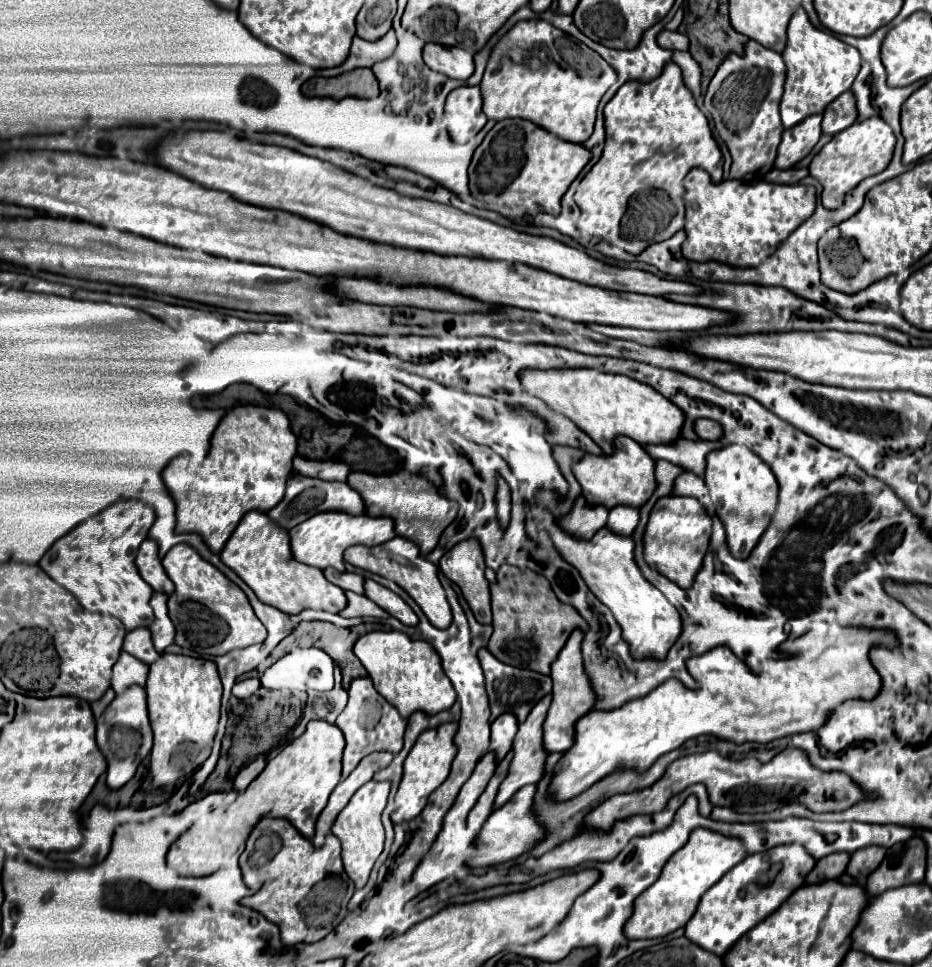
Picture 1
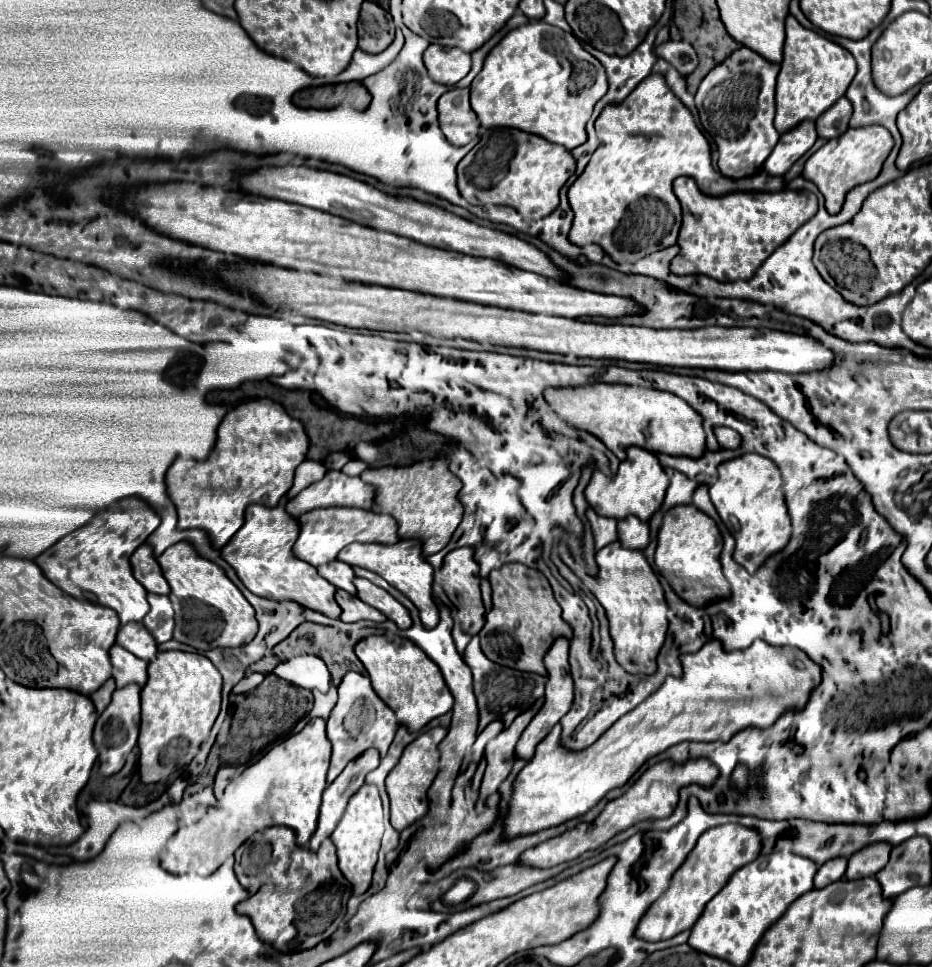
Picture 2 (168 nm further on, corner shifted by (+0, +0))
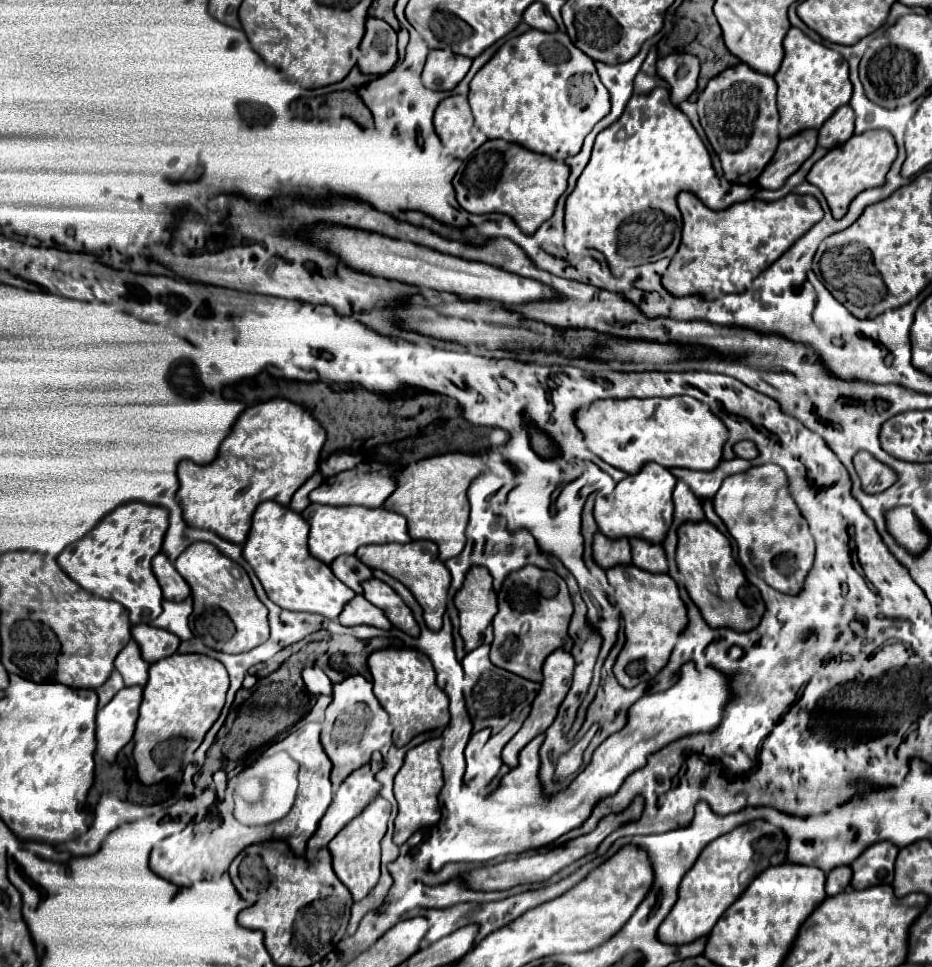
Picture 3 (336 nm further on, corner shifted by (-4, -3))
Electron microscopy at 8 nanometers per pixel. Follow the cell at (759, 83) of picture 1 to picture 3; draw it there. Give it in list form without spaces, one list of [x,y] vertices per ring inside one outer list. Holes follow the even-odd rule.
[[[739,63],[709,81],[697,99],[701,127],[721,159],[725,179],[731,183],[753,185],[765,165],[771,161],[779,145],[779,113],[775,105],[775,79],[753,71],[749,65]]]

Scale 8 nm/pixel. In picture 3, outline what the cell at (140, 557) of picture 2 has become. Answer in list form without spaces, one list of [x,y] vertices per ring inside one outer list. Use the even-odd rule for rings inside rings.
[[[165,553],[157,555],[157,559],[153,559],[153,571],[161,583],[165,599],[183,601],[191,595],[189,583],[179,575],[179,571],[175,569],[175,565],[169,561],[169,557]]]

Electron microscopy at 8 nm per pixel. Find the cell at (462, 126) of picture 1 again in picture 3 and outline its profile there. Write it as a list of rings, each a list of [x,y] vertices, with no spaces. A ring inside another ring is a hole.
[[[465,95],[443,99],[435,111],[435,131],[445,151],[455,159],[467,159],[487,137],[473,127],[473,115]]]

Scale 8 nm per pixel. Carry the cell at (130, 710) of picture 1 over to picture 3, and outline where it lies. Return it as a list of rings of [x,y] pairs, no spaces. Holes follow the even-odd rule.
[[[123,687],[105,707],[97,711],[97,753],[113,763],[117,753],[131,741],[143,687]]]

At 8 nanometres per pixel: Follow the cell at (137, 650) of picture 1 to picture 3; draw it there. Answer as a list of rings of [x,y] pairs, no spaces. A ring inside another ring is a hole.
[[[145,623],[133,625],[131,633],[133,633],[133,639],[139,643],[141,655],[147,663],[157,663],[159,659],[173,655],[181,643],[177,635]]]

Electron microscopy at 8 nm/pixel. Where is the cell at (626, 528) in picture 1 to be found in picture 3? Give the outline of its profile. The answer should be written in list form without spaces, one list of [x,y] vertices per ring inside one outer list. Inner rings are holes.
[[[631,543],[633,563],[649,573],[667,573],[669,565],[663,547],[649,547],[649,543]]]

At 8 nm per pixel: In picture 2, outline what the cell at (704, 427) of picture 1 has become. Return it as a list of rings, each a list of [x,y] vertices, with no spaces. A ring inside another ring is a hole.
[[[715,428],[715,438],[721,448],[737,448],[739,446],[737,432],[733,432],[729,428]]]

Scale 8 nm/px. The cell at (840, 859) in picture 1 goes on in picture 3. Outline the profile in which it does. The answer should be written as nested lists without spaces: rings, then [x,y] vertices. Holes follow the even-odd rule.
[[[837,867],[833,869],[829,875],[827,875],[827,895],[837,895],[845,889],[849,889],[849,883],[851,883],[851,869],[849,867]]]

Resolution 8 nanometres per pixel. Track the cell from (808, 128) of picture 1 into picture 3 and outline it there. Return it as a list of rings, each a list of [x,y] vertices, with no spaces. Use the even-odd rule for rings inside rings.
[[[817,129],[801,131],[779,143],[777,153],[759,175],[757,183],[763,189],[779,189],[789,175],[793,175],[815,151],[817,147]]]

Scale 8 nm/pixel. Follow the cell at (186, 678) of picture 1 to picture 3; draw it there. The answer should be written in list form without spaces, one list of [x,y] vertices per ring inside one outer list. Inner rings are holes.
[[[175,653],[149,667],[149,681],[143,691],[133,735],[133,759],[141,783],[151,785],[177,777],[193,763],[193,753],[221,715],[227,689],[229,675],[225,667],[217,659],[201,653]]]

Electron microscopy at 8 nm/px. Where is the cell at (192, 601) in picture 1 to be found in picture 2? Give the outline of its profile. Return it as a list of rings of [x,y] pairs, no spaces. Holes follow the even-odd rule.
[[[189,542],[169,546],[157,558],[165,580],[171,586],[169,600],[175,610],[173,640],[189,644],[201,652],[221,646],[245,646],[257,634],[257,620],[253,606],[245,600],[239,588],[225,576],[217,564],[205,560]],[[183,620],[183,630],[181,630]]]

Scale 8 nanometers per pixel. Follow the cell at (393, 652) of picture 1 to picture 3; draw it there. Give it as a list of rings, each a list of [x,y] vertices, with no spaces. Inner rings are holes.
[[[379,649],[369,655],[369,671],[373,675],[373,693],[381,707],[389,713],[393,725],[393,743],[397,747],[407,745],[415,735],[441,729],[449,723],[449,699],[435,683],[435,671],[427,655],[417,649]]]

